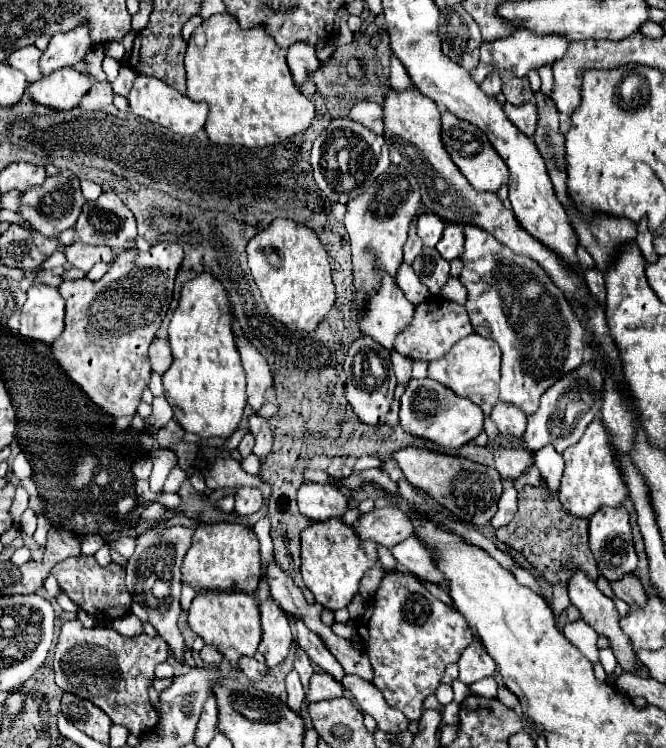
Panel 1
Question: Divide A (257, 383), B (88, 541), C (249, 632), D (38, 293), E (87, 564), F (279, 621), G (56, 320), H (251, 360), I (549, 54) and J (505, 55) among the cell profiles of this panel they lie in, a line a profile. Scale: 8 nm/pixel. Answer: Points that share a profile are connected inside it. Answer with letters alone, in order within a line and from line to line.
A H
B
C
D G
E
F
I J

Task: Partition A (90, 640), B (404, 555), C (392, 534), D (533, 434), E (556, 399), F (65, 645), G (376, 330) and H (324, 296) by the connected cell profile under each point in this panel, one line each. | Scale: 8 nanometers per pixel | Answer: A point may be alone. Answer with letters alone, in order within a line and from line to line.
A F
B
C
D E
G
H

